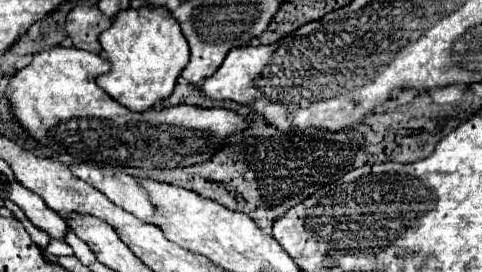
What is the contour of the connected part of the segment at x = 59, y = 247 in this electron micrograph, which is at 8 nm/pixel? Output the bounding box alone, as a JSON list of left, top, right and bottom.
[46,238,74,256]

